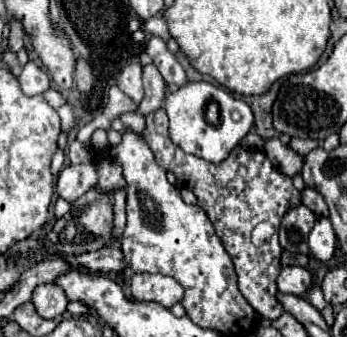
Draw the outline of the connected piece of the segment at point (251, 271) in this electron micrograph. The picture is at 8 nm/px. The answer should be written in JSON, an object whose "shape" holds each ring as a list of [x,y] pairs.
{"shape":[[[158,109],[150,113],[150,117],[146,117],[144,139],[156,155],[158,165],[172,171],[176,179],[198,197],[198,207],[208,215],[216,235],[222,239],[224,249],[234,261],[240,293],[246,297],[246,301],[254,307],[254,311],[260,317],[276,321],[282,315],[282,307],[274,297],[278,291],[276,277],[280,273],[282,253],[278,245],[278,235],[272,235],[268,241],[256,247],[250,241],[250,233],[262,221],[270,221],[274,227],[278,227],[282,217],[302,203],[300,191],[294,187],[292,179],[280,173],[268,161],[264,151],[250,151],[240,145],[234,147],[222,163],[210,163],[196,155],[184,153],[178,145],[172,143],[168,135],[168,115],[164,109]]]}

